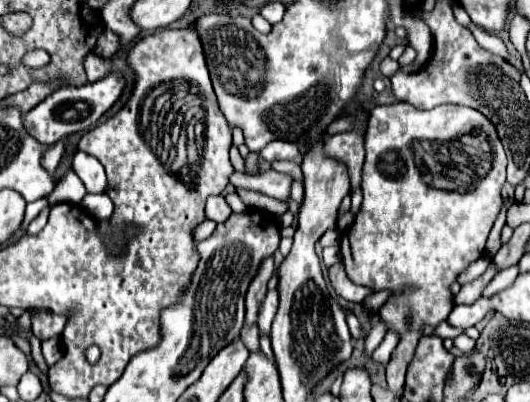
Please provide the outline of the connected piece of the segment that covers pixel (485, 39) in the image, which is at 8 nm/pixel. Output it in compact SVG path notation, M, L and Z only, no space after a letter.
M470 24L468 28L474 32L476 40L478 40L486 50L490 50L490 52L494 52L494 54L500 54L504 59L508 58L506 46L504 45L504 42L496 36L496 34L488 34L486 30L482 30L482 28L476 26L476 24Z

